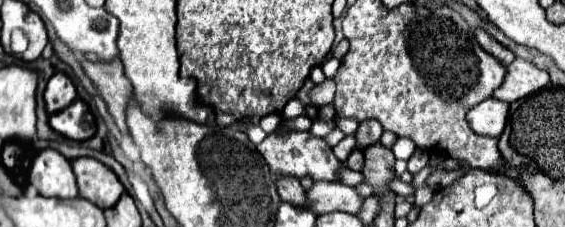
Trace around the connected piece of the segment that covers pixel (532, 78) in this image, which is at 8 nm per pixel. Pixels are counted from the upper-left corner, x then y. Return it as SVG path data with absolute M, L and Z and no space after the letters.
M515 58L507 66L507 74L503 84L493 92L493 98L503 102L515 102L519 98L525 98L541 88L549 86L549 74L541 68L537 68L529 60Z

